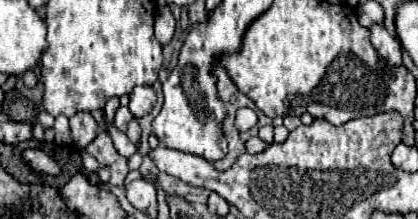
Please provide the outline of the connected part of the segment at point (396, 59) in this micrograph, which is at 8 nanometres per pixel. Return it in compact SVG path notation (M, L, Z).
M372 26L370 28L370 40L372 40L372 46L376 48L376 52L390 64L390 66L400 66L402 64L402 48L400 48L400 42L390 36L386 32L384 26Z

